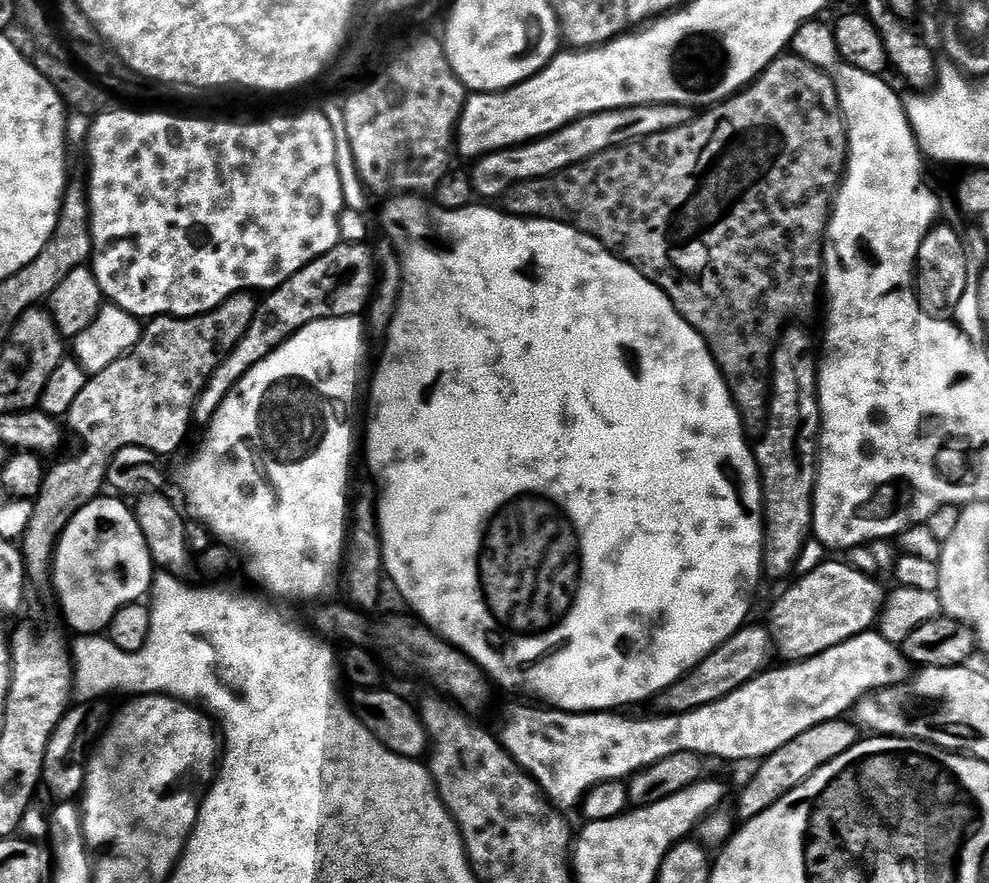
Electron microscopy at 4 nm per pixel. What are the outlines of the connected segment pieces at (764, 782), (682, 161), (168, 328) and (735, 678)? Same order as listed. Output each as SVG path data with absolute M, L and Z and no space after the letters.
M841 718L822 722L818 726L810 726L806 734L798 734L798 738L793 738L791 742L786 742L782 750L774 750L774 754L764 757L755 765L756 773L748 780L748 785L740 792L740 797L736 800L736 812L741 816L740 820L747 822L758 818L774 802L778 802L790 790L802 786L806 778L818 774L826 762L834 762L838 754L846 754L861 739L862 732L851 719Z
M782 54L777 60L770 62L770 66L766 66L764 73L761 76L756 77L747 88L741 88L735 96L729 96L728 99L723 100L721 104L709 107L707 110L693 115L690 122L680 124L676 128L666 128L659 132L653 132L650 136L642 136L639 140L632 140L628 144L619 144L617 148L608 148L604 152L594 154L590 158L586 158L582 162L578 162L574 166L570 166L566 170L562 170L553 176L538 178L537 180L527 180L526 182L518 182L511 190L509 190L509 192L504 193L502 197L502 208L509 216L523 216L525 218L535 218L538 220L557 220L563 224L574 226L578 230L590 234L595 240L601 240L615 256L621 256L627 264L634 266L646 278L650 278L650 282L654 282L672 299L674 306L682 314L682 318L686 318L686 322L690 322L690 326L694 326L694 330L698 330L698 334L702 334L702 338L708 344L708 349L712 351L712 357L716 359L716 365L720 367L720 372L724 375L726 383L728 383L728 389L732 395L733 402L735 402L736 407L740 409L740 420L744 423L745 429L747 429L749 433L756 431L756 433L759 433L768 423L770 373L772 370L772 354L776 348L776 341L779 339L785 326L793 319L791 316L806 315L807 312L815 306L816 299L818 299L819 296L821 299L822 296L822 281L824 280L824 234L828 231L828 217L834 203L834 193L844 175L847 162L848 131L844 129L844 115L839 106L838 90L835 89L835 82L832 81L831 75L829 75L827 71L821 69L818 65L811 64L811 62L804 60L798 55Z
M240 293L237 296L231 296L226 302L222 302L222 306L218 306L214 310L204 313L203 316L157 316L149 319L143 325L140 333L140 340L130 349L125 356L118 358L118 362L113 362L111 366L106 366L106 370L102 370L96 376L89 376L86 386L82 386L82 394L78 394L78 399L74 401L74 406L70 406L66 417L67 427L70 428L74 424L148 424L148 447L156 456L167 458L171 452L176 452L184 444L184 439L188 436L188 427L192 424L192 407L196 404L196 399L200 396L200 391L204 388L204 383L215 374L221 371L225 358L230 354L230 350L234 350L234 346L238 346L238 342L242 338L242 334L246 334L246 330L254 314L256 313L257 297L252 294Z
M755 622L739 628L714 655L706 657L696 671L683 676L674 687L655 697L654 704L660 707L659 711L664 714L681 714L698 710L702 706L710 706L710 702L718 702L726 698L726 694L734 694L734 690L746 686L746 682L759 676L773 663L771 660L774 636L765 628Z

